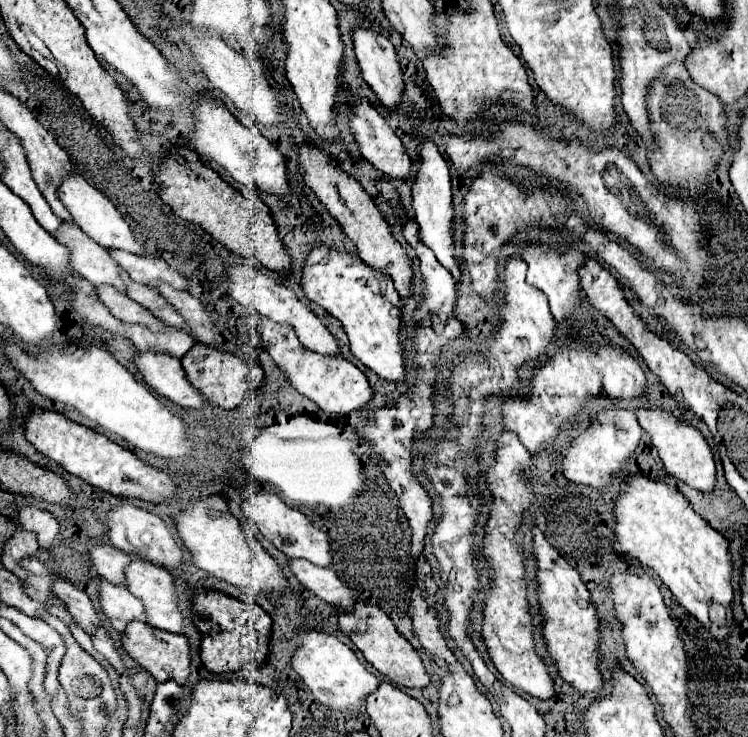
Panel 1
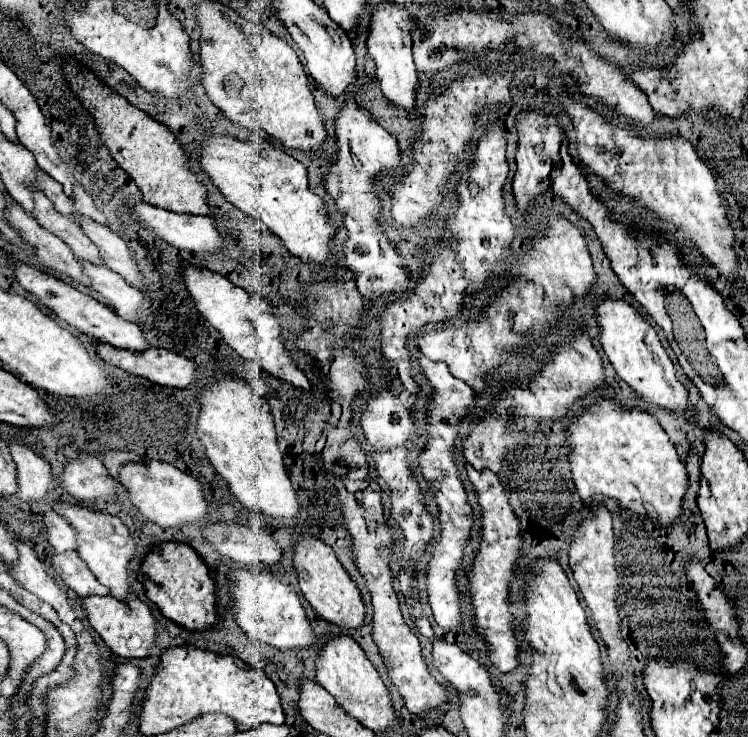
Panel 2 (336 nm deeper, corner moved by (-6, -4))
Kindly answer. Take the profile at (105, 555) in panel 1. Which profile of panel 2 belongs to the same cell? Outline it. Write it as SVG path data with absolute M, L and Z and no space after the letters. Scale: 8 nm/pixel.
M53 510L43 514L43 524L47 528L47 538L49 544L53 546L55 552L67 552L67 550L77 550L77 536L71 524L67 520L59 518Z

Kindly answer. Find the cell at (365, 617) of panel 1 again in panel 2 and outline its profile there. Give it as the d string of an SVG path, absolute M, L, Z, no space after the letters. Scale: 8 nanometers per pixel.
M305 536L295 546L295 568L299 574L299 586L305 600L315 608L315 612L343 630L359 630L365 624L365 604L357 584L345 572L341 562L337 560L335 552L321 540Z

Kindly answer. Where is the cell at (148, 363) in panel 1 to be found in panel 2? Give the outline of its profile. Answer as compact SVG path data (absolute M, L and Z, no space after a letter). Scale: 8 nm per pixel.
M19 264L17 270L15 270L15 276L19 280L19 284L31 292L33 296L37 296L47 308L51 308L61 320L65 320L69 326L81 330L83 334L89 334L93 336L97 342L103 342L103 344L111 344L115 348L121 348L121 350L131 350L131 352L143 352L149 348L149 342L145 338L145 334L141 332L141 328L133 322L127 322L123 318L119 318L111 308L103 306L101 302L97 302L95 298L75 290L73 286L41 272L39 268L33 268L33 266L27 266L27 264Z

